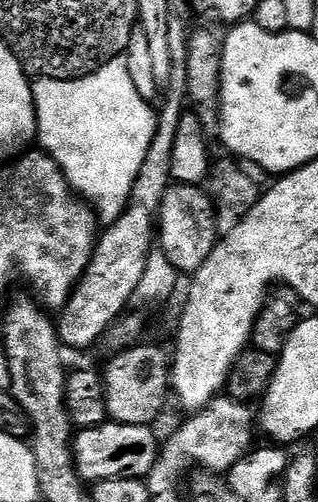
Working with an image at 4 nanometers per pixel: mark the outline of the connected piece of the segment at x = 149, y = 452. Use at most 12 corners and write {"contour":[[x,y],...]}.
{"contour":[[107,420],[78,430],[82,481],[145,479],[158,463],[150,426]]}

